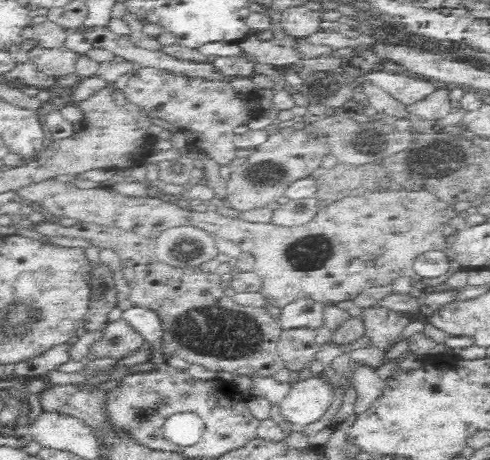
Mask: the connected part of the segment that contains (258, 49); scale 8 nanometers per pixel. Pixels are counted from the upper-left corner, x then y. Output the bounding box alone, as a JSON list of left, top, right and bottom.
[238,32,302,71]

